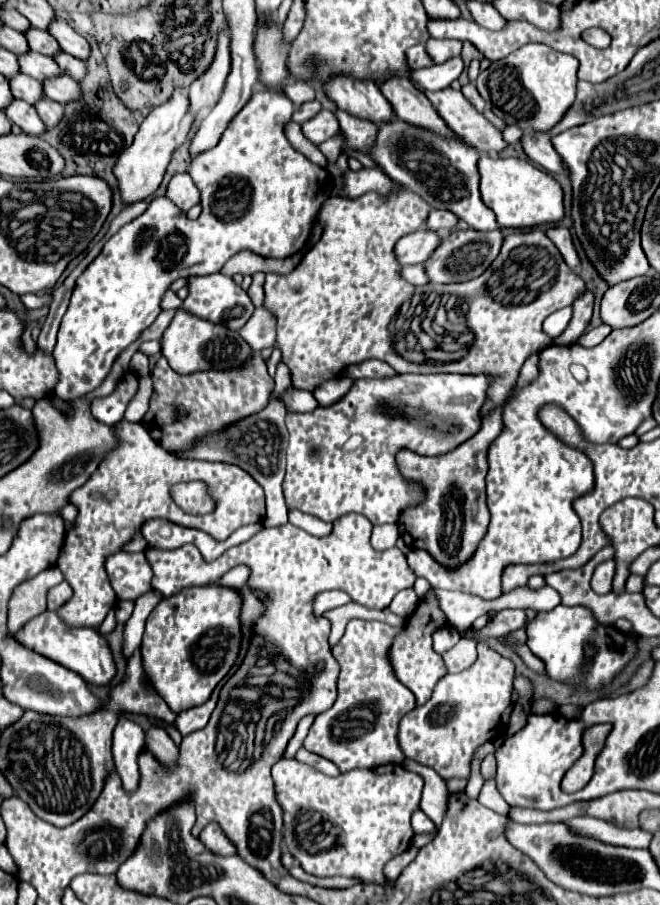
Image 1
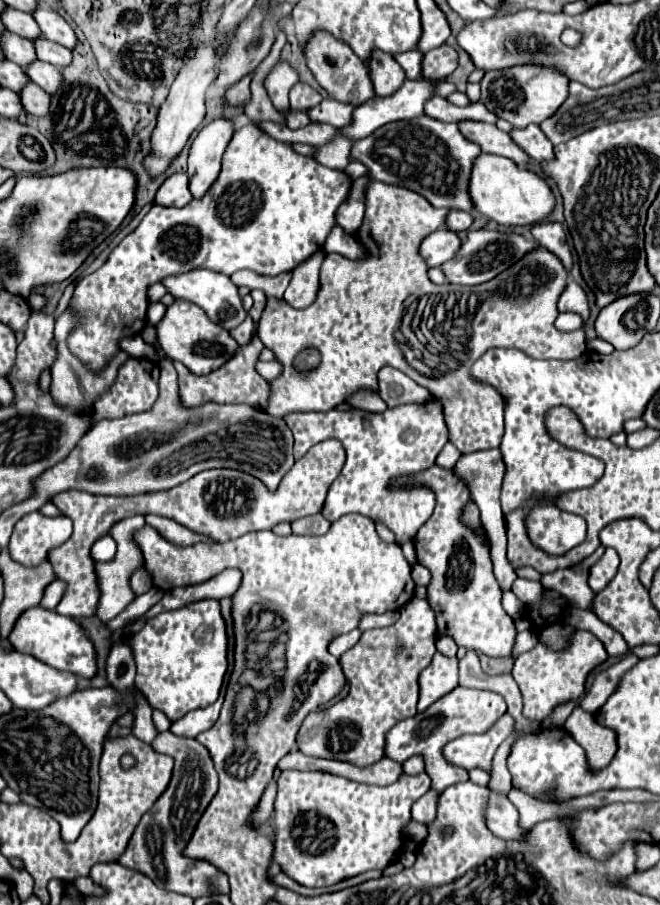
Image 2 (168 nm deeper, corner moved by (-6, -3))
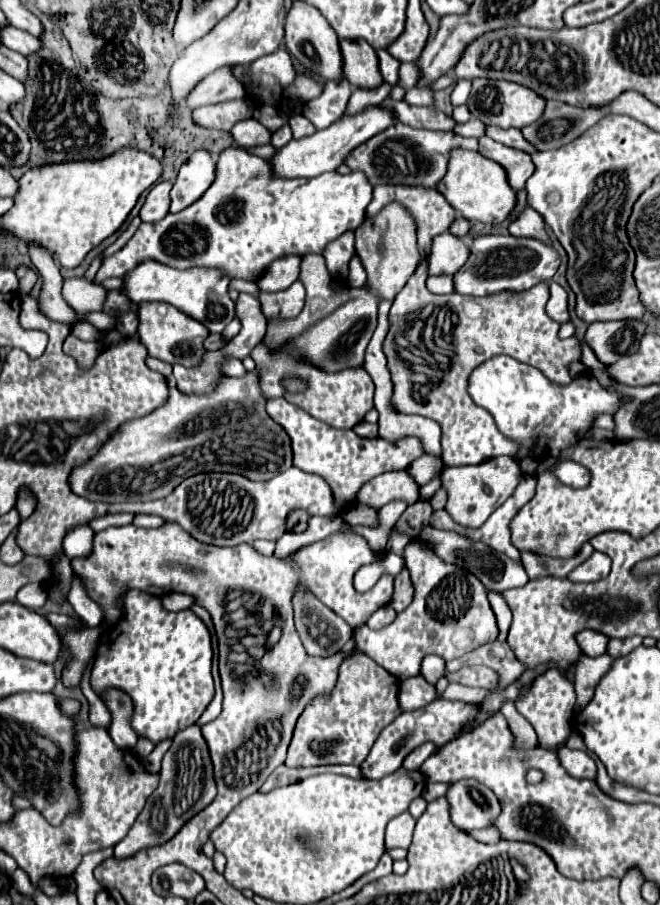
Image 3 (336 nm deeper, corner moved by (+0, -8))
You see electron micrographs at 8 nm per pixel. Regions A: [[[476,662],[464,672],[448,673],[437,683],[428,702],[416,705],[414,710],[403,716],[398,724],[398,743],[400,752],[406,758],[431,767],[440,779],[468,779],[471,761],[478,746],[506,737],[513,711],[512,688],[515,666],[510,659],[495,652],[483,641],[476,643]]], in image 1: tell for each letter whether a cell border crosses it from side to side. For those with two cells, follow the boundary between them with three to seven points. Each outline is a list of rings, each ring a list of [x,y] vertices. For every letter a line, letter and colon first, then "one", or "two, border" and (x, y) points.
A: one

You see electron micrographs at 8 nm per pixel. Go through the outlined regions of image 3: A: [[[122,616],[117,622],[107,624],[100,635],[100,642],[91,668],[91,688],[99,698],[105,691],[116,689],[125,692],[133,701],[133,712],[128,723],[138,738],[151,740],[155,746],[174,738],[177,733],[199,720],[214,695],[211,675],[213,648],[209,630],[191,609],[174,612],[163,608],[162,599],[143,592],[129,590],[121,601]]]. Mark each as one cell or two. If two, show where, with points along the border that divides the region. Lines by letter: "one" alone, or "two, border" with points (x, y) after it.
A: one

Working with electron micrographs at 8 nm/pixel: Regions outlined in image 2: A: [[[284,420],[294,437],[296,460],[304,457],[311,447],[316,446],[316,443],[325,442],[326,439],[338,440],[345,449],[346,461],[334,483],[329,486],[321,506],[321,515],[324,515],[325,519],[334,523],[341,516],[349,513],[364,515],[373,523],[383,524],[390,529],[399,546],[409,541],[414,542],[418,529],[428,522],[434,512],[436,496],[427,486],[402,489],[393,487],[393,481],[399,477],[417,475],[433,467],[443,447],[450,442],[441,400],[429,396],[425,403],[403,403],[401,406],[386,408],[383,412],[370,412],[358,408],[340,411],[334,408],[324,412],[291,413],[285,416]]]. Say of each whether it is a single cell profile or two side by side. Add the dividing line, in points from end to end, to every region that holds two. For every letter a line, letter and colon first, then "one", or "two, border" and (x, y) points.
A: one

